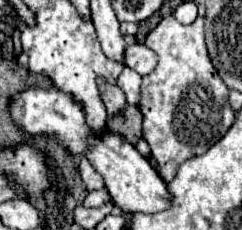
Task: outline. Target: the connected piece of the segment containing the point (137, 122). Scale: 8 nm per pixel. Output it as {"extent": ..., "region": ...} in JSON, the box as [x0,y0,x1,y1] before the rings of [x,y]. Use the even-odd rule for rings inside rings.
{"extent":[107,106,143,144],"region":[[[127,106],[127,110],[123,114],[111,116],[107,120],[107,128],[127,136],[127,140],[131,144],[137,144],[137,140],[141,138],[141,122],[143,122],[141,110],[137,106]]]}

